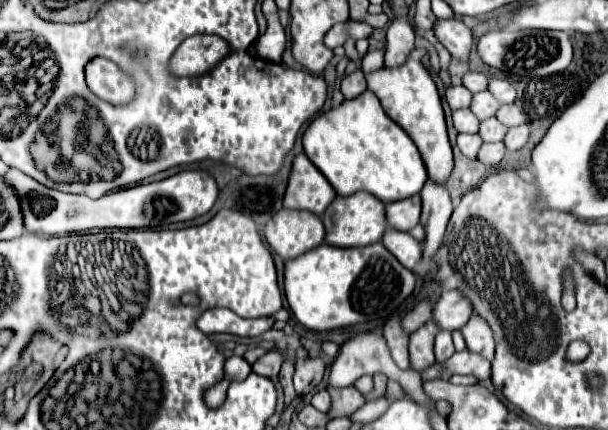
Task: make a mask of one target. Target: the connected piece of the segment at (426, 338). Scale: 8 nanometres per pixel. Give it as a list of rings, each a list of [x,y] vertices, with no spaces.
[[[430,320],[420,330],[410,334],[410,370],[424,372],[436,362],[432,346],[434,346],[434,336],[438,332],[440,328],[436,326],[436,322]]]

